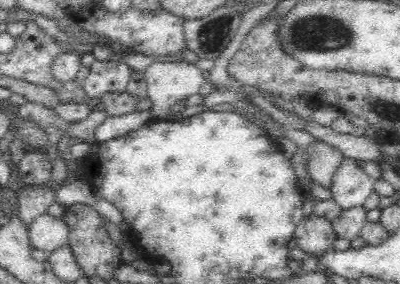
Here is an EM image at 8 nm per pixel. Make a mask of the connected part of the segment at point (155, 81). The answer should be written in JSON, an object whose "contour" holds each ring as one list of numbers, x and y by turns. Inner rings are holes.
{"contour":[[179,60,179,62,151,62,141,73,147,85,147,96,153,102,151,114,154,120,164,120,169,115,169,108,179,99,185,99,192,94,200,93,200,88,208,79,208,73,201,70,197,64]]}

